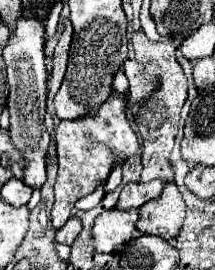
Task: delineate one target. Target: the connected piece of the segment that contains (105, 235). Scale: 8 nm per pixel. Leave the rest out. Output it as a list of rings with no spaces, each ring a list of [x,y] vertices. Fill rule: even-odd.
[[[105,210],[93,226],[93,240],[97,252],[113,252],[119,244],[131,240],[135,232],[135,222],[139,220],[139,210]]]

